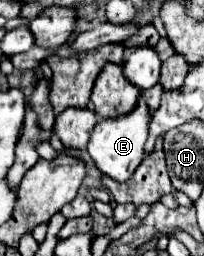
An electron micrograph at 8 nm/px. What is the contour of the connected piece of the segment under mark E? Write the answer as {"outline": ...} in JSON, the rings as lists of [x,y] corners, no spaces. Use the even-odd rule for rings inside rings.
{"outline":[[[140,97],[138,107],[132,113],[118,117],[118,119],[104,119],[94,127],[90,141],[86,145],[86,151],[102,175],[108,175],[118,183],[124,183],[126,179],[130,179],[130,175],[136,171],[136,167],[142,163],[142,159],[146,155],[144,143],[148,137],[148,123],[150,123],[148,107],[144,103],[144,99]]]}

